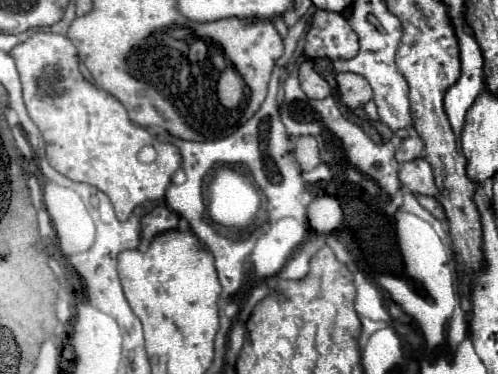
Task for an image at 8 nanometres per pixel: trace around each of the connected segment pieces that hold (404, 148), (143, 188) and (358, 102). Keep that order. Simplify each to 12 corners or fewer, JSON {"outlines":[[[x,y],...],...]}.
{"outlines":[[[421,137],[399,143],[395,159],[399,165],[423,155]],[[65,35],[25,41],[23,99],[49,165],[119,221],[163,201],[181,151],[79,71]],[[355,73],[337,75],[341,103],[349,109],[371,101],[371,87]]]}

